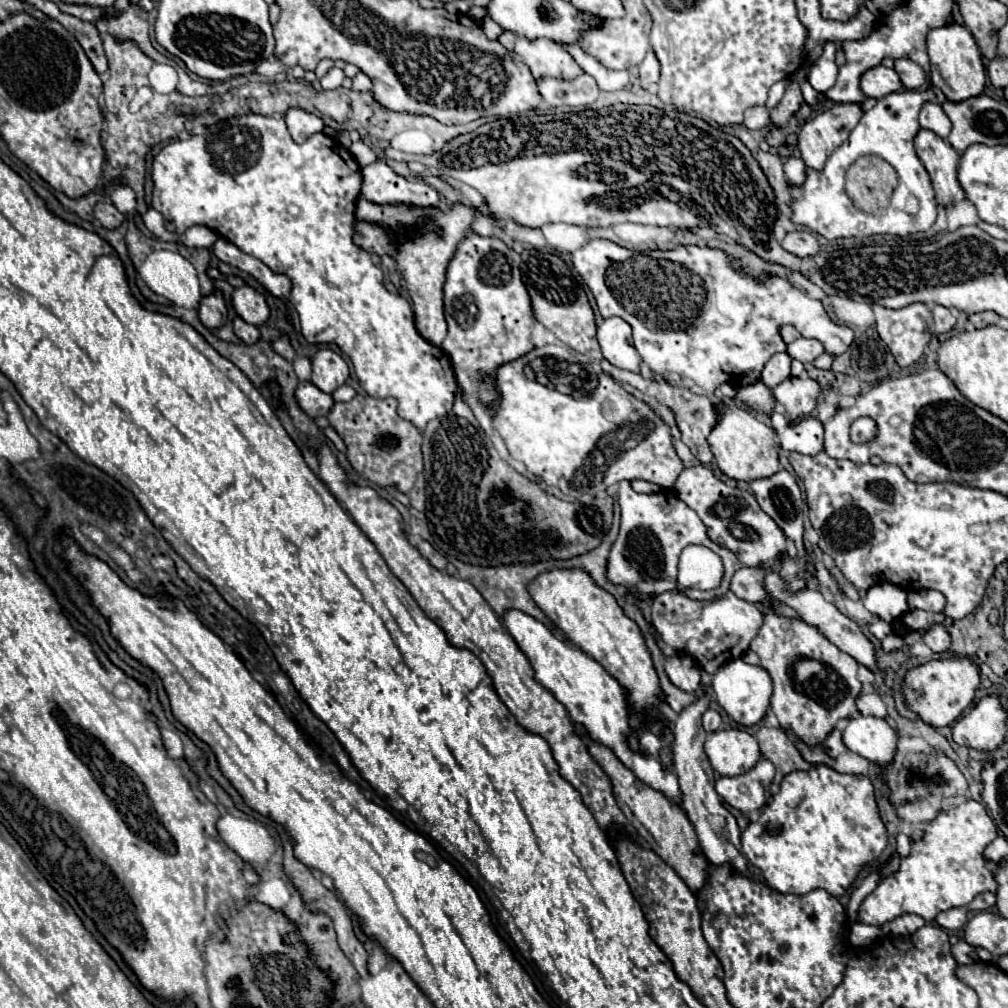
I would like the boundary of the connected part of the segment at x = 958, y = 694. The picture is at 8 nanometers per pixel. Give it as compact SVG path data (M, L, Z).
M946 657L932 659L924 665L908 669L902 681L904 703L910 711L914 711L924 723L932 727L946 727L960 717L960 713L974 701L976 689L980 685L980 671L976 665L976 657Z

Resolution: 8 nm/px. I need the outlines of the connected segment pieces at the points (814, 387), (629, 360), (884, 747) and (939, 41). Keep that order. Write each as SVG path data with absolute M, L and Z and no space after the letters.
M788 377L772 389L772 395L776 403L784 405L788 419L800 419L802 415L810 415L814 411L820 387L810 377Z
M620 317L604 319L598 327L598 343L602 355L616 367L640 373L640 357L632 343L630 325Z
M860 715L850 719L842 733L842 741L852 753L886 767L894 759L898 735L884 719Z
M952 21L948 25L930 29L926 35L926 45L932 63L932 85L942 89L942 93L950 101L964 101L968 97L976 97L982 93L986 85L986 69L982 65L978 45L964 25Z

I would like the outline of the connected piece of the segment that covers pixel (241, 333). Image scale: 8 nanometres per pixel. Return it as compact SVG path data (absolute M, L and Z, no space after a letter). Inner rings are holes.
M240 317L234 319L234 333L236 333L246 345L252 345L252 343L256 343L256 341L260 339L260 331L258 331L258 327L246 323L246 321L240 319Z

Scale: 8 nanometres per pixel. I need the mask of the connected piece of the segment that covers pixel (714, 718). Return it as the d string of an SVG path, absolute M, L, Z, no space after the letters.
M708 709L708 711L702 715L702 725L704 725L704 729L706 729L708 733L716 731L716 729L720 727L720 723L722 723L722 717L720 717L720 713L714 711L714 709Z

